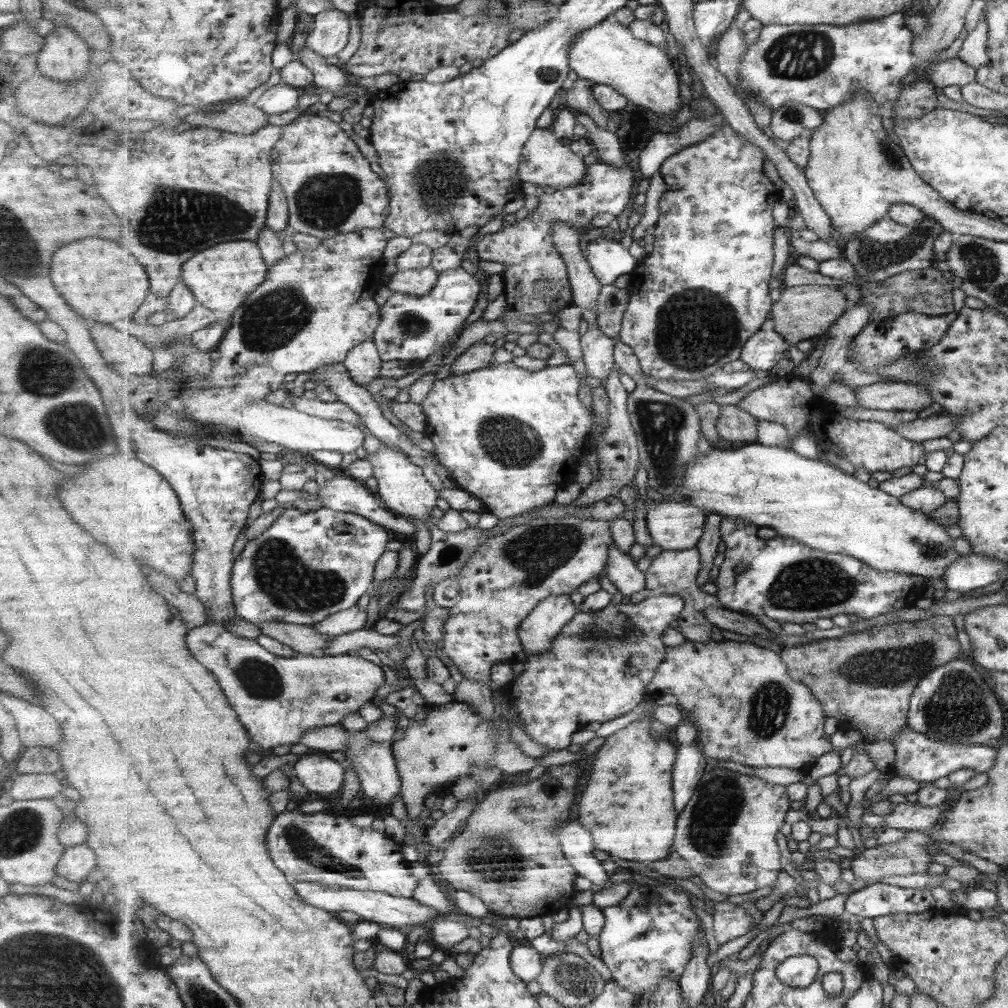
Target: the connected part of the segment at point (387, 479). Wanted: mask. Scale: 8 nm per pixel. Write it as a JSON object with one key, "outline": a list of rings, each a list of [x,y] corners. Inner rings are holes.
{"outline":[[[382,444],[376,453],[368,455],[375,467],[374,478],[378,482],[378,495],[385,501],[386,507],[403,519],[417,518],[426,523],[431,518],[431,512],[437,506],[439,491],[425,478],[423,467],[409,462],[409,456],[394,446]]]}

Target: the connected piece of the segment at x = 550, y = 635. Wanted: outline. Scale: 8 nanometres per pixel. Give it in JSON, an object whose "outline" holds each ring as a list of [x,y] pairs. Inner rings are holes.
{"outline":[[[571,595],[551,596],[542,603],[539,603],[535,610],[527,616],[522,622],[521,628],[518,630],[519,638],[522,640],[523,653],[519,655],[518,659],[522,662],[531,655],[539,655],[549,651],[551,645],[554,643],[556,636],[561,634],[561,631],[569,624],[574,616],[578,614],[578,607],[571,601]]]}

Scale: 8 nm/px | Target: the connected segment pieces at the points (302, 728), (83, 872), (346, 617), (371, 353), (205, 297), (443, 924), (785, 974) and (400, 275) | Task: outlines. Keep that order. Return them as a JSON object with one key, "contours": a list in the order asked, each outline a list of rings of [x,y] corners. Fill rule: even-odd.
{"contours":[[[[215,622],[190,629],[186,641],[197,661],[216,675],[243,726],[250,732],[252,741],[265,750],[297,744],[307,731],[314,728],[341,725],[345,716],[358,712],[364,704],[372,702],[377,690],[385,684],[385,670],[375,662],[350,655],[310,656],[299,653],[297,657],[276,656],[259,644],[257,638],[235,636]]],[[[84,844],[65,847],[54,866],[54,871],[57,876],[79,884],[92,878],[95,869],[94,862],[93,851]]],[[[354,606],[325,617],[321,622],[315,624],[315,628],[319,632],[339,636],[363,630],[363,626],[367,626],[367,620],[369,620],[369,612],[366,608]]],[[[371,338],[351,350],[342,363],[357,384],[367,387],[381,376],[381,361],[377,343]]],[[[234,240],[207,248],[190,258],[184,264],[182,280],[193,291],[200,304],[214,314],[228,318],[267,280],[270,267],[263,258],[257,241]]],[[[438,916],[431,923],[431,942],[443,951],[469,938],[469,927],[455,917]]],[[[791,957],[778,968],[779,980],[793,988],[807,988],[819,979],[820,967],[813,957]]],[[[433,267],[413,270],[397,270],[389,283],[392,292],[407,293],[411,296],[427,296],[434,291],[440,272]]]]}

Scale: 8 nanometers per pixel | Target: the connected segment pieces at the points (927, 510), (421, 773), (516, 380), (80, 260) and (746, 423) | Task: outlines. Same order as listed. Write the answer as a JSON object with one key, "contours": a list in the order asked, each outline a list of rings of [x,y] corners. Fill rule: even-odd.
{"contours":[[[[927,470],[923,474],[923,486],[909,492],[900,499],[903,504],[914,508],[917,512],[923,512],[923,514],[931,514],[935,512],[937,508],[941,508],[945,502],[947,502],[947,495],[936,485],[944,477],[942,472],[931,472]]],[[[454,700],[443,706],[428,706],[427,710],[424,721],[410,721],[402,739],[391,742],[391,748],[398,760],[399,774],[402,776],[401,796],[407,815],[418,821],[418,825],[421,825],[419,816],[425,810],[424,798],[433,794],[439,782],[457,782],[459,776],[470,775],[473,766],[480,770],[495,766],[500,772],[512,775],[527,772],[539,765],[550,767],[587,758],[581,751],[573,753],[566,748],[549,751],[549,754],[540,759],[533,758],[523,752],[512,739],[512,726],[505,719],[495,716],[495,721],[488,721],[470,704],[464,702]],[[492,732],[496,732],[498,737],[491,736]]],[[[509,361],[496,366],[488,366],[475,372],[460,374],[459,376],[449,374],[448,377],[436,380],[428,397],[422,402],[428,418],[429,428],[431,428],[431,432],[425,435],[433,442],[433,455],[437,456],[443,466],[446,466],[447,470],[453,473],[461,489],[469,491],[472,495],[480,498],[485,503],[488,511],[498,519],[505,520],[505,518],[517,517],[531,509],[553,504],[560,487],[572,480],[575,472],[577,472],[577,464],[579,464],[582,456],[587,453],[589,430],[593,426],[593,418],[589,410],[583,406],[583,402],[579,400],[579,390],[581,390],[579,386],[581,386],[581,376],[578,369],[571,362],[552,367],[546,366],[544,369],[531,372],[515,366],[512,361]]],[[[90,236],[55,249],[47,277],[77,317],[89,318],[87,322],[93,320],[95,323],[110,326],[116,321],[132,321],[134,314],[142,307],[147,295],[151,293],[150,276],[146,268],[137,262],[137,258],[131,254],[131,250],[129,254],[123,254],[119,246],[113,244],[113,240],[107,242],[105,239]]],[[[725,405],[718,420],[718,431],[723,439],[751,443],[758,442],[759,423],[750,412],[739,408],[739,405]]]]}

